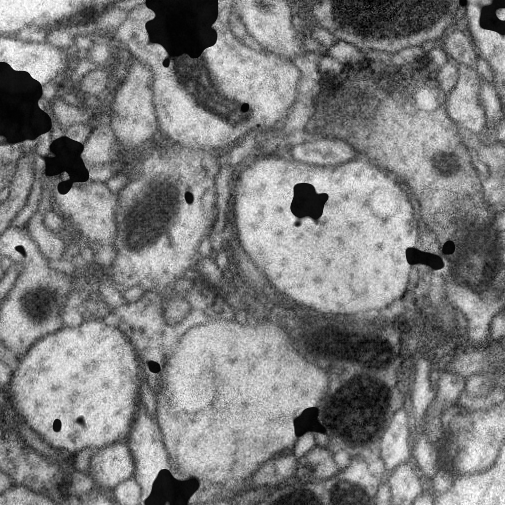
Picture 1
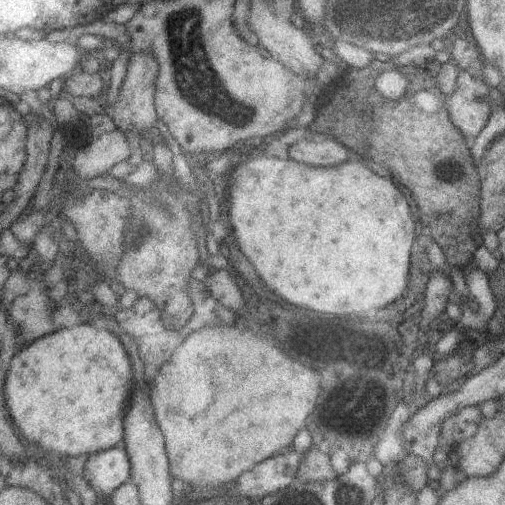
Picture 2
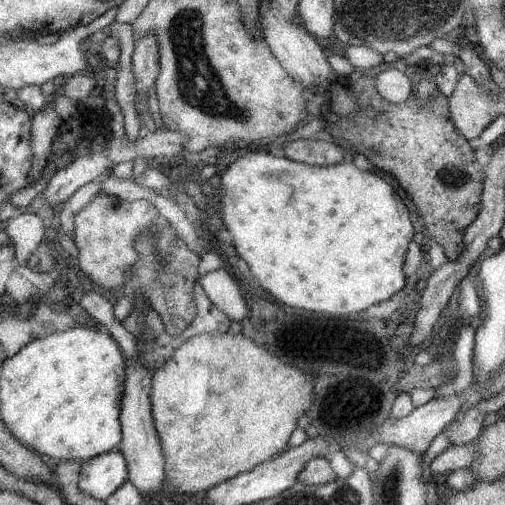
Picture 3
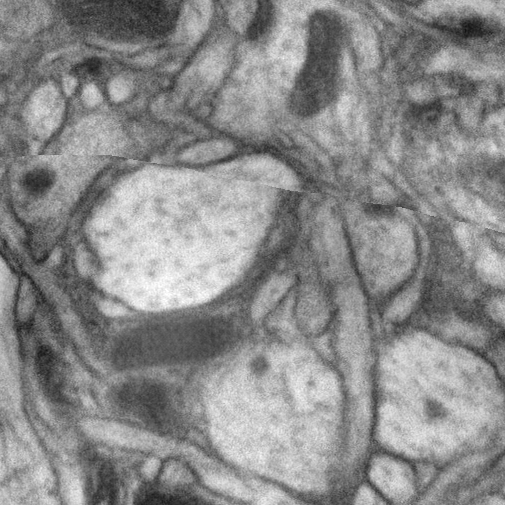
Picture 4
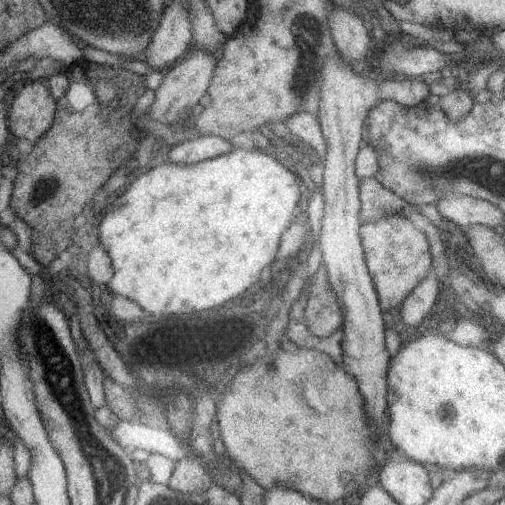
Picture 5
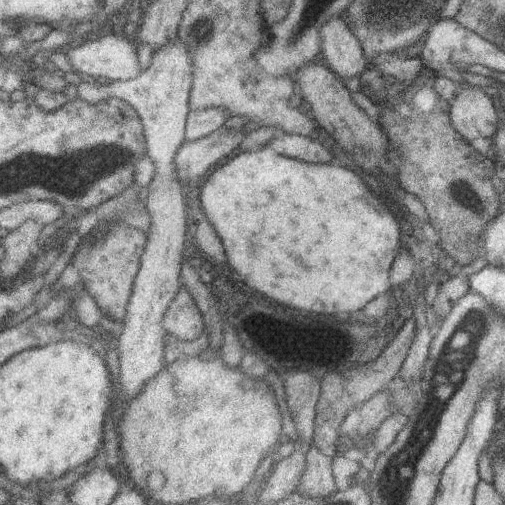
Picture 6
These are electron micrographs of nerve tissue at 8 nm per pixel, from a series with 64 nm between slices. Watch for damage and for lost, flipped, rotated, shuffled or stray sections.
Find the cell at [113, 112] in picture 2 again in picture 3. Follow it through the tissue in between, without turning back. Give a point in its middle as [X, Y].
[146, 61]

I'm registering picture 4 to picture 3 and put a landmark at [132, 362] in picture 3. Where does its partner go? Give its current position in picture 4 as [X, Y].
[360, 361]

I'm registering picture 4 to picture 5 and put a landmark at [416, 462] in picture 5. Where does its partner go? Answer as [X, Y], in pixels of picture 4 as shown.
[404, 461]

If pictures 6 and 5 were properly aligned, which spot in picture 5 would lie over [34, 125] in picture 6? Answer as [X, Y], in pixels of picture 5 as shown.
[470, 125]

